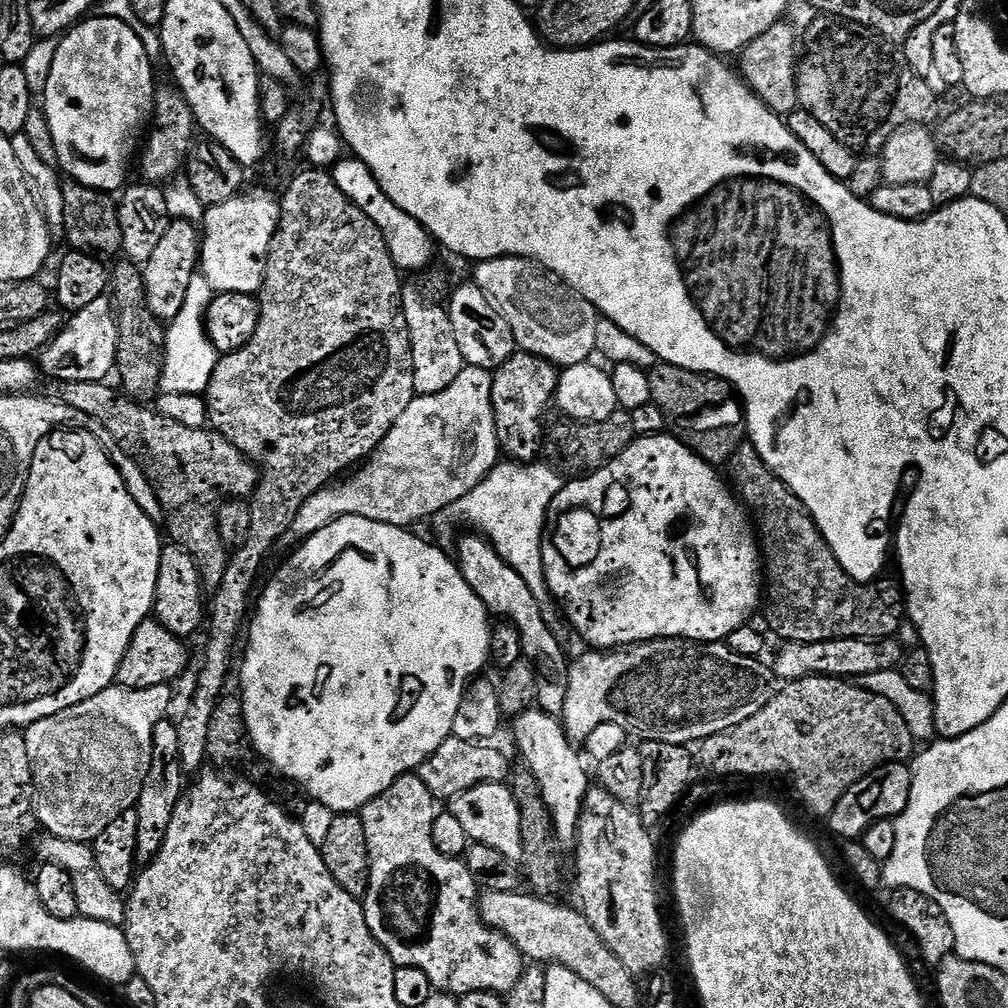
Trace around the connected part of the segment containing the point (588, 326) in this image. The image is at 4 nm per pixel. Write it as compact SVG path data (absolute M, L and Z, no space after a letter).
M503 256L493 260L482 260L475 265L476 276L474 282L486 294L486 298L510 322L510 330L516 339L517 349L540 356L543 360L559 366L569 368L575 364L586 364L593 359L596 352L596 334L601 317L596 307L580 292L575 292L566 281L558 278L546 266L537 260L528 260L525 256Z

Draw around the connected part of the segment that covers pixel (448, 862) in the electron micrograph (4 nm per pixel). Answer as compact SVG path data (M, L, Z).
M419 775L399 776L378 798L371 800L358 815L366 826L366 846L370 858L370 882L362 897L366 926L378 938L382 950L390 954L396 968L417 968L430 978L437 992L462 997L475 992L507 994L518 982L526 967L525 957L496 928L490 928L480 916L478 885L463 859L438 854L432 837L434 818L438 811L436 797L426 790Z

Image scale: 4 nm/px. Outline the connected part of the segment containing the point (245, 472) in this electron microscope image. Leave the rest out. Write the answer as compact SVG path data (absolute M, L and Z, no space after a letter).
M70 382L59 385L60 403L70 406L74 410L82 410L92 420L102 422L110 434L142 466L146 478L154 486L158 494L158 502L164 511L164 520L168 524L168 532L175 543L180 544L194 558L194 562L200 571L200 582L205 589L215 590L222 582L226 574L228 557L230 555L227 546L222 542L218 534L218 522L216 514L220 511L220 505L229 498L248 498L255 493L260 485L260 470L248 457L244 456L238 446L231 444L221 432L211 427L193 428L176 422L173 418L164 417L162 413L137 402L131 396L125 394L119 387L111 388L108 382Z

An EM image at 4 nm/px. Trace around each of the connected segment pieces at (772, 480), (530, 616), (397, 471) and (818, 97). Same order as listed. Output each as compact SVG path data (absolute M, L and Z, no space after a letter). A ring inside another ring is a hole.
M755 450L741 451L729 460L726 470L736 476L735 487L754 521L758 543L762 549L762 564L766 569L766 608L768 624L787 642L826 642L838 638L862 638L886 640L897 635L899 624L906 619L904 593L899 587L879 588L876 582L861 582L850 578L838 562L834 550L818 530L814 518L801 500L772 471L764 465L764 459Z
M464 534L456 544L454 559L462 578L482 598L489 614L496 618L503 618L507 623L516 627L518 634L522 634L522 650L524 659L529 660L536 670L536 681L538 682L538 694L536 704L540 711L548 712L550 715L559 717L566 706L566 690L568 689L568 670L570 667L569 657L564 657L564 648L560 645L558 637L552 633L548 625L545 609L538 606L530 586L526 586L522 574L514 570L498 554L498 550L487 538L479 534Z
M465 366L462 374L458 374L458 378L454 378L454 382L446 386L446 390L429 396L416 395L367 463L344 478L349 480L341 479L333 486L318 490L313 496L306 498L302 510L298 510L290 530L284 535L283 543L299 546L330 522L347 516L370 518L370 522L411 529L416 526L412 524L426 519L427 516L439 516L444 509L458 502L458 498L466 498L466 494L470 494L470 490L474 490L478 482L491 474L502 456L498 430L494 426L492 378L493 373L487 368Z
M823 14L815 17L817 20L808 28L808 33L802 36L802 55L798 60L798 71L796 74L796 99L799 107L806 109L810 114L814 114L814 118L818 118L818 122L822 122L822 126L826 126L826 130L830 130L830 134L834 134L834 138L838 138L838 142L842 142L842 146L846 146L851 152L857 154L876 154L884 147L884 142L888 140L900 128L907 128L909 124L922 124L932 126L941 119L940 104L936 101L936 92L928 85L929 81L925 77L914 74L914 70L910 70L910 66L906 62L903 51L893 41L883 39L876 35L875 32L869 32L866 26L861 24L850 24L835 16L826 16ZM864 112L869 116L868 129L864 132Z

